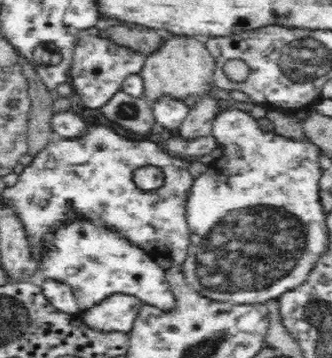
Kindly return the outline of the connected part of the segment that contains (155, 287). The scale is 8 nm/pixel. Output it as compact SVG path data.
M69 211L67 217L60 224L48 229L42 235L42 241L38 243L37 270L47 279L68 285L74 291L74 296L81 311L92 307L98 301L102 301L102 299L106 299L108 295L114 293L135 295L145 305L153 305L164 311L174 309L176 303L174 292L172 292L172 288L166 280L166 270L160 267L153 255L128 239L125 231L117 229L117 227L106 226L98 220L90 220L90 218L76 214L76 212Z

